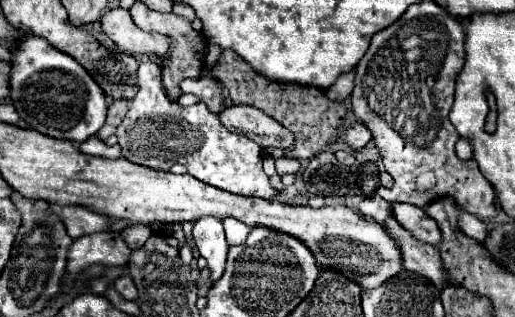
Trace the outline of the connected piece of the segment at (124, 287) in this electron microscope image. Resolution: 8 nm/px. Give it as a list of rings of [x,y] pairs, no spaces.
[[[126,273],[126,275],[122,275],[122,277],[118,277],[116,281],[114,281],[114,289],[124,297],[124,299],[136,299],[138,297],[138,289],[136,289],[136,285],[134,285],[134,281],[132,281],[132,277]]]

